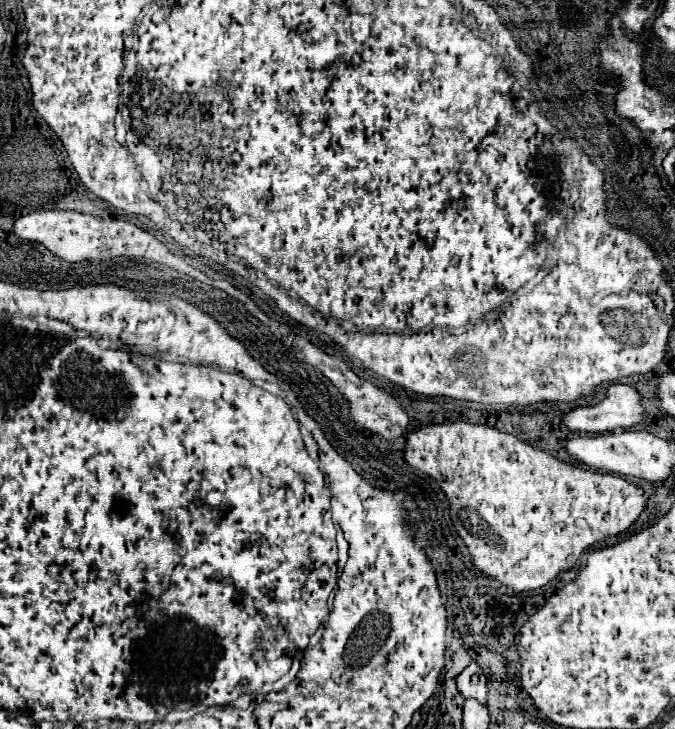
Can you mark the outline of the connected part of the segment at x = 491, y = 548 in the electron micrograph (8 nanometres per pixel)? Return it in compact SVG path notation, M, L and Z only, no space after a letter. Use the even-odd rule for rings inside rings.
M454 422L416 430L408 436L404 458L412 468L432 476L448 496L452 504L450 516L472 554L472 564L516 594L548 584L558 572L568 568L572 554L580 556L594 542L620 534L644 508L642 490L624 478L564 464L544 450L482 424Z

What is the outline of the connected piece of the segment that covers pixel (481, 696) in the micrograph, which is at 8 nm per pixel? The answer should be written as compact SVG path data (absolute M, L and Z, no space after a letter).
M470 662L462 674L456 678L458 690L464 698L476 698L478 702L486 704L486 696L488 696L488 678L484 676L482 668L478 662Z

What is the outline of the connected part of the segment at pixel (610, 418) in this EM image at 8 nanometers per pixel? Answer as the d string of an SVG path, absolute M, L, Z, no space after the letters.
M610 384L604 398L562 414L562 422L568 430L602 434L630 428L638 424L642 416L644 406L640 402L640 394L632 386Z

